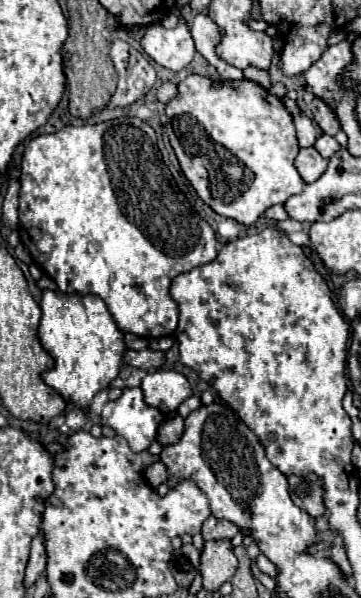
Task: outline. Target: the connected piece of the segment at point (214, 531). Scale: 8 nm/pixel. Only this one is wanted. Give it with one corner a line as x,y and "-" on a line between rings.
210,516
204,524
202,524
202,536
204,540
232,540
240,530
228,522
228,520
218,520
214,516

